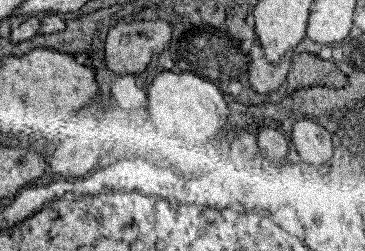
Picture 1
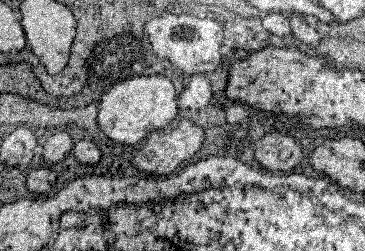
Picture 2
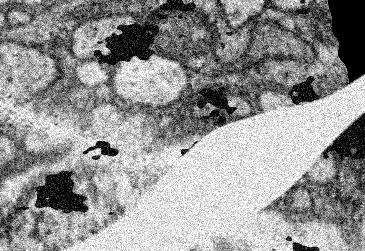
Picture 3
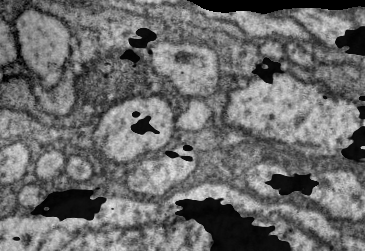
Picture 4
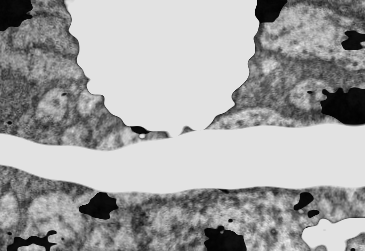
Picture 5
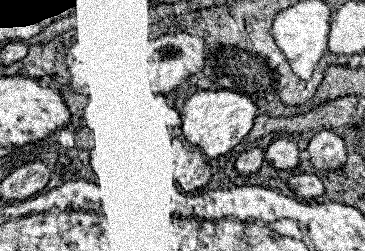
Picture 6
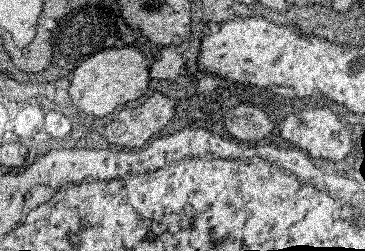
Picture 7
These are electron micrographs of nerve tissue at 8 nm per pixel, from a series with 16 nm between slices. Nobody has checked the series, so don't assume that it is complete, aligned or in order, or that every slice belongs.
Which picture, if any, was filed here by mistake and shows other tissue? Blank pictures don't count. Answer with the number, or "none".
none

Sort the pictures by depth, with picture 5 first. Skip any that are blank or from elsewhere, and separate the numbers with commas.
5, 2, 6, 7, 4, 1, 3

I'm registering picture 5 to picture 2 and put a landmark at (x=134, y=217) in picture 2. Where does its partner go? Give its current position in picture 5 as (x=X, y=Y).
(x=167, y=215)

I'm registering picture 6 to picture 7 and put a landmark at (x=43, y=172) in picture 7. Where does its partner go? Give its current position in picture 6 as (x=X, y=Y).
(x=278, y=205)

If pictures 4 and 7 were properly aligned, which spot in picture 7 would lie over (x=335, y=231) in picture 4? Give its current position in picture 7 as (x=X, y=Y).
(x=317, y=170)

